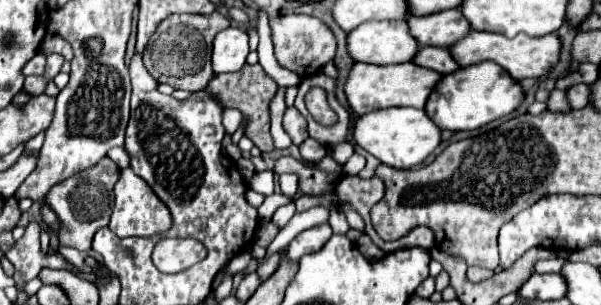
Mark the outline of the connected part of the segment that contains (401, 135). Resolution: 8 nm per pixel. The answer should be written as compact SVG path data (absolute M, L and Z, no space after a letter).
M390 107L358 117L352 137L356 145L374 155L380 163L396 169L412 169L424 163L424 159L440 145L440 129L428 119L426 111L410 107Z

